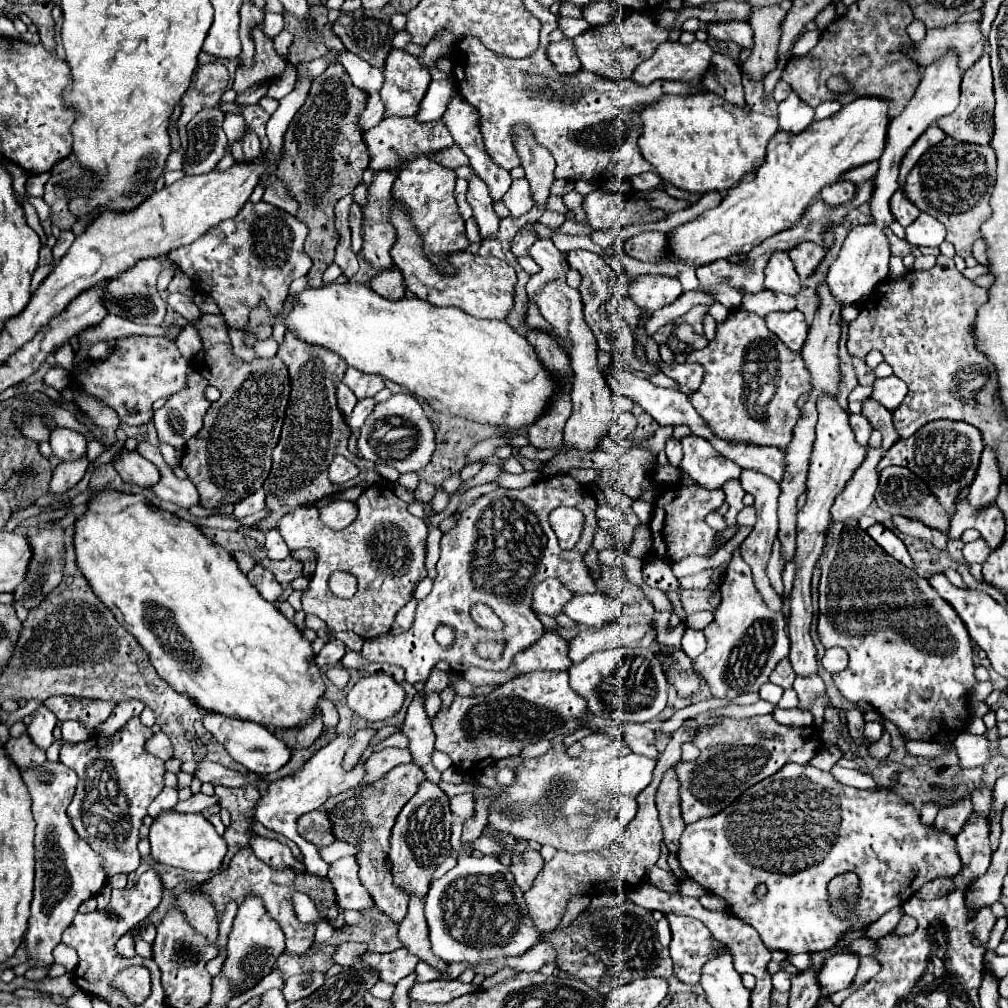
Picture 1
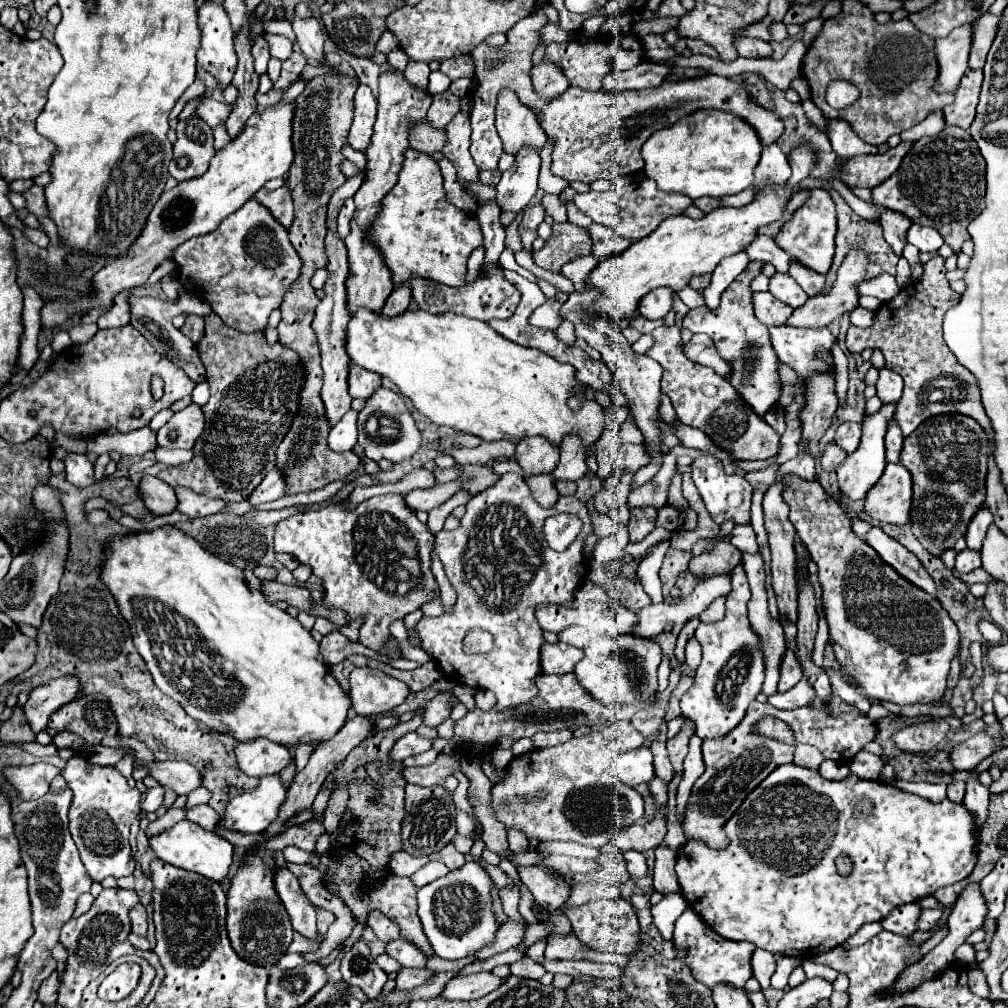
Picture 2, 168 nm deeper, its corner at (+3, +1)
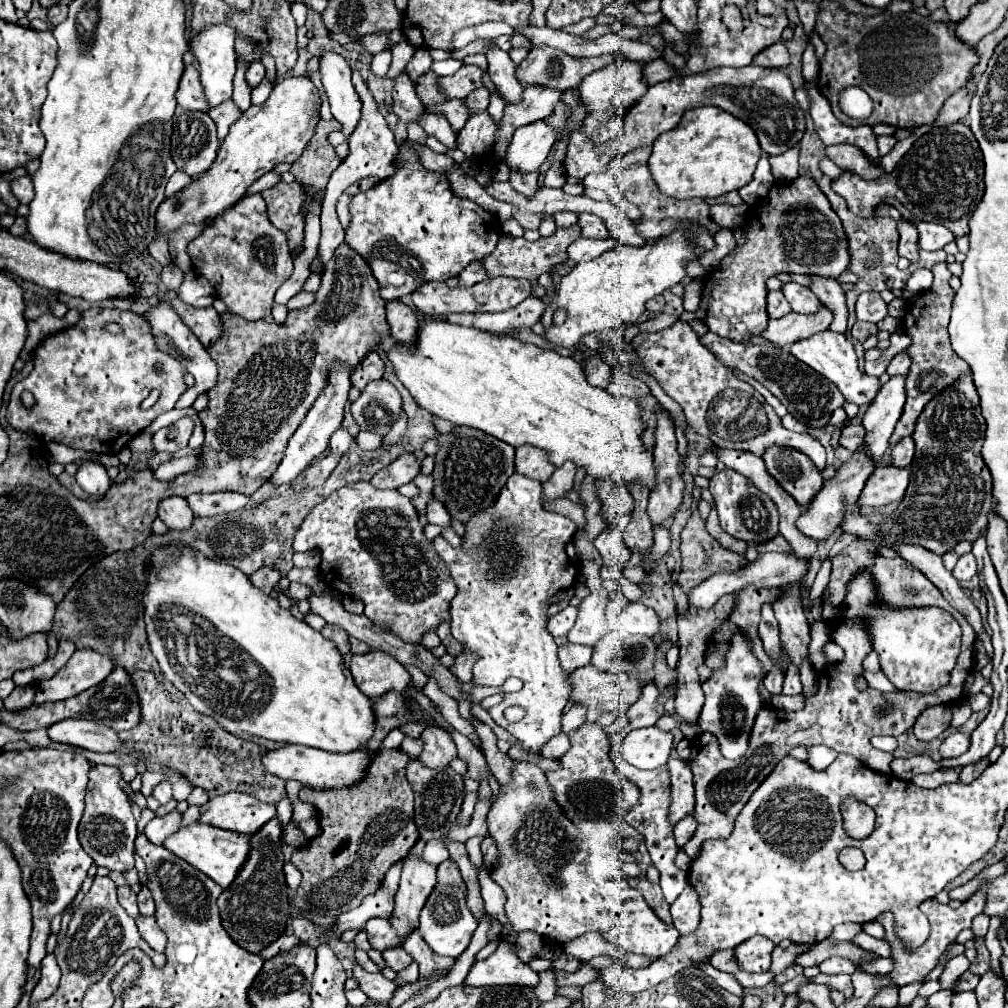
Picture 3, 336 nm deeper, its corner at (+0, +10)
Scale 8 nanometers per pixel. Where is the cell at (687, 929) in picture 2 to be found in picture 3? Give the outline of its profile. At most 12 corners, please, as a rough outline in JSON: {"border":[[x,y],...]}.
{"border":[[754,936],[734,948],[738,968],[766,972],[774,944]]}

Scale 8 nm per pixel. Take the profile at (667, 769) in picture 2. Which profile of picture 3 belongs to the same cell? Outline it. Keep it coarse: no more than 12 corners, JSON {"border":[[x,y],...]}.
{"border":[[678,758],[666,762],[670,774],[672,826],[692,814],[692,770]]}

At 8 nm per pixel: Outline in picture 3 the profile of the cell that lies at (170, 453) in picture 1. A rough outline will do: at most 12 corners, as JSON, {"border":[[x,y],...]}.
{"border":[[160,300],[144,314],[160,350],[172,354],[196,384],[176,408],[190,408],[216,384],[216,364]]}

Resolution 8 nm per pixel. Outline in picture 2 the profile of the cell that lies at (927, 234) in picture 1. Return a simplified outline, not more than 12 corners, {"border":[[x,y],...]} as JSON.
{"border":[[911,225],[907,239],[921,253],[937,253],[943,237],[933,227]]}

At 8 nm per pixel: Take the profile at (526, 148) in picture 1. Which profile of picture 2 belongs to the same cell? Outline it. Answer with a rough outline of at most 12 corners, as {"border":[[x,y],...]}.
{"border":[[515,91],[497,97],[495,125],[503,149],[543,149],[545,131]]}

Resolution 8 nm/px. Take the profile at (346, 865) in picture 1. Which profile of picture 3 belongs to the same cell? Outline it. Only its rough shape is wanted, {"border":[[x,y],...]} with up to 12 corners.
{"border":[[358,960],[352,974],[368,998],[386,1004],[396,990],[394,980],[368,974]]}

